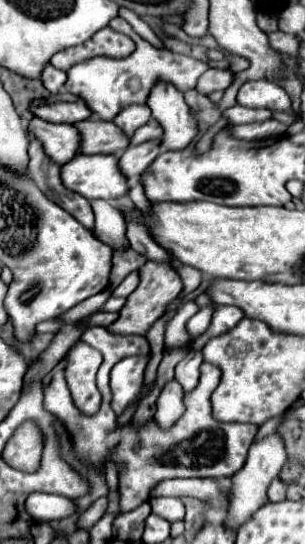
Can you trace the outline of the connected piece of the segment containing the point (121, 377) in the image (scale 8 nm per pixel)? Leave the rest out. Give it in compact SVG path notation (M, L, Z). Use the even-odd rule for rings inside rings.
M132 355L118 361L110 373L112 387L112 409L116 415L122 415L124 409L138 401L144 387L144 369L150 361L150 355Z

